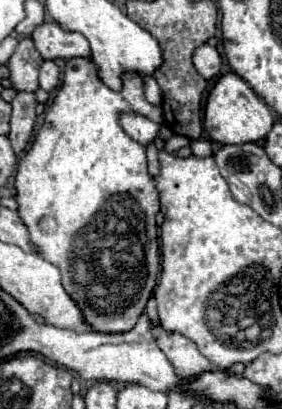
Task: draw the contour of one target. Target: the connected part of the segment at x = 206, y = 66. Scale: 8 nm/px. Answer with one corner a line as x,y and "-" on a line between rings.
205,44
205,46
199,46
195,50
195,56
193,56
193,64
195,68
199,70
199,74
209,80
209,78
215,78
221,74
221,66
223,66
223,58
219,56
217,48

